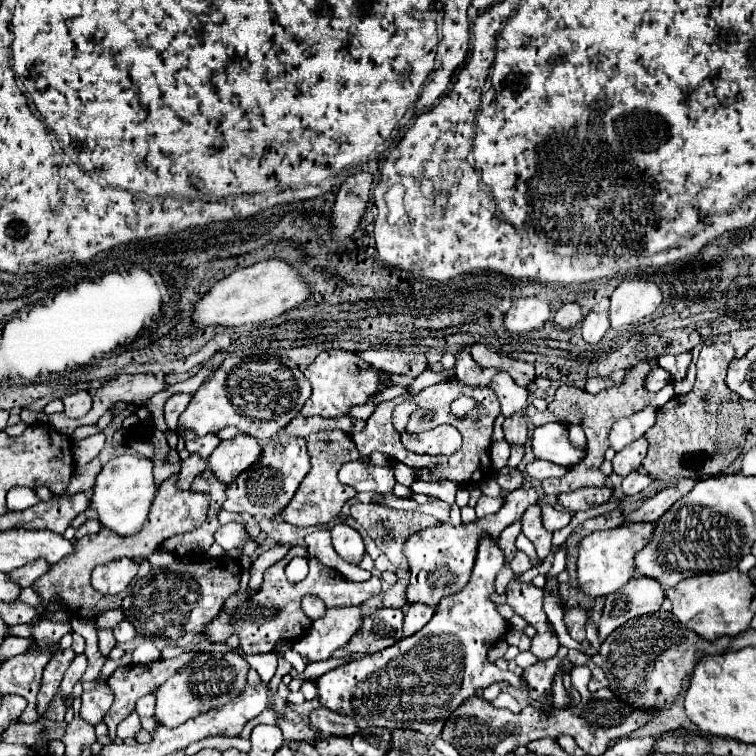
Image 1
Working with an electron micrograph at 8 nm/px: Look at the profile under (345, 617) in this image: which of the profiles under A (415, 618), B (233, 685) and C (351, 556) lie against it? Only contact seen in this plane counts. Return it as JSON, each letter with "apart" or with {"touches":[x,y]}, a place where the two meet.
{"A":"apart","B":"apart","C":"apart"}

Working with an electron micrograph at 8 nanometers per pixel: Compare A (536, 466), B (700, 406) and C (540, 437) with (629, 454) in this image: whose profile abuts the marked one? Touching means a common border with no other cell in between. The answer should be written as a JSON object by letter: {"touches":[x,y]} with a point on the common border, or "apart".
{"A":"apart","B":{"touches":[646,450]},"C":"apart"}

